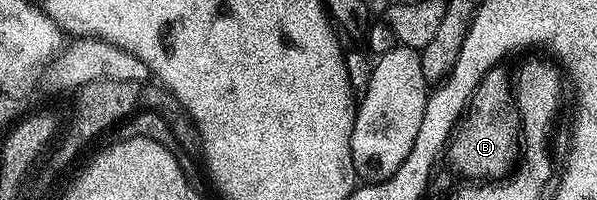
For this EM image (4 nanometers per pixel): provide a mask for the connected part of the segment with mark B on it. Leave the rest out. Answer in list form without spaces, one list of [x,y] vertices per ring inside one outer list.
[[[500,64],[487,71],[479,87],[475,87],[468,107],[450,136],[447,165],[458,178],[470,177],[473,183],[493,183],[508,178],[522,156],[523,134],[515,81],[505,68]]]

